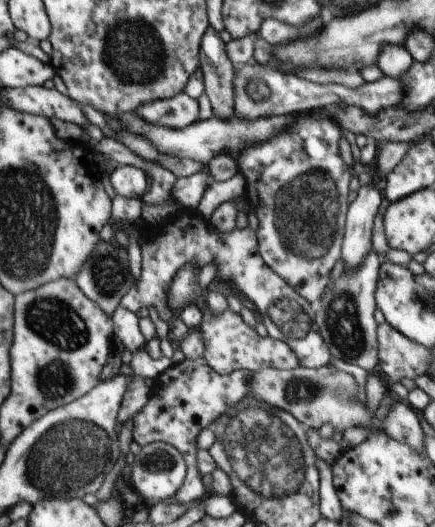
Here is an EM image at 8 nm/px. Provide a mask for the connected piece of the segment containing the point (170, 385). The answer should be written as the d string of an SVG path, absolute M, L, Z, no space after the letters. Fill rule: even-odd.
M203 356L193 361L186 359L161 372L155 380L155 385L151 386L146 406L137 415L132 416L132 438L140 446L164 441L178 448L185 458L187 475L173 498L179 505L200 502L206 494L206 486L202 483L203 474L198 468L198 435L218 417L224 416L224 412L234 408L247 394L250 374L252 373L246 369L240 369L221 375Z

